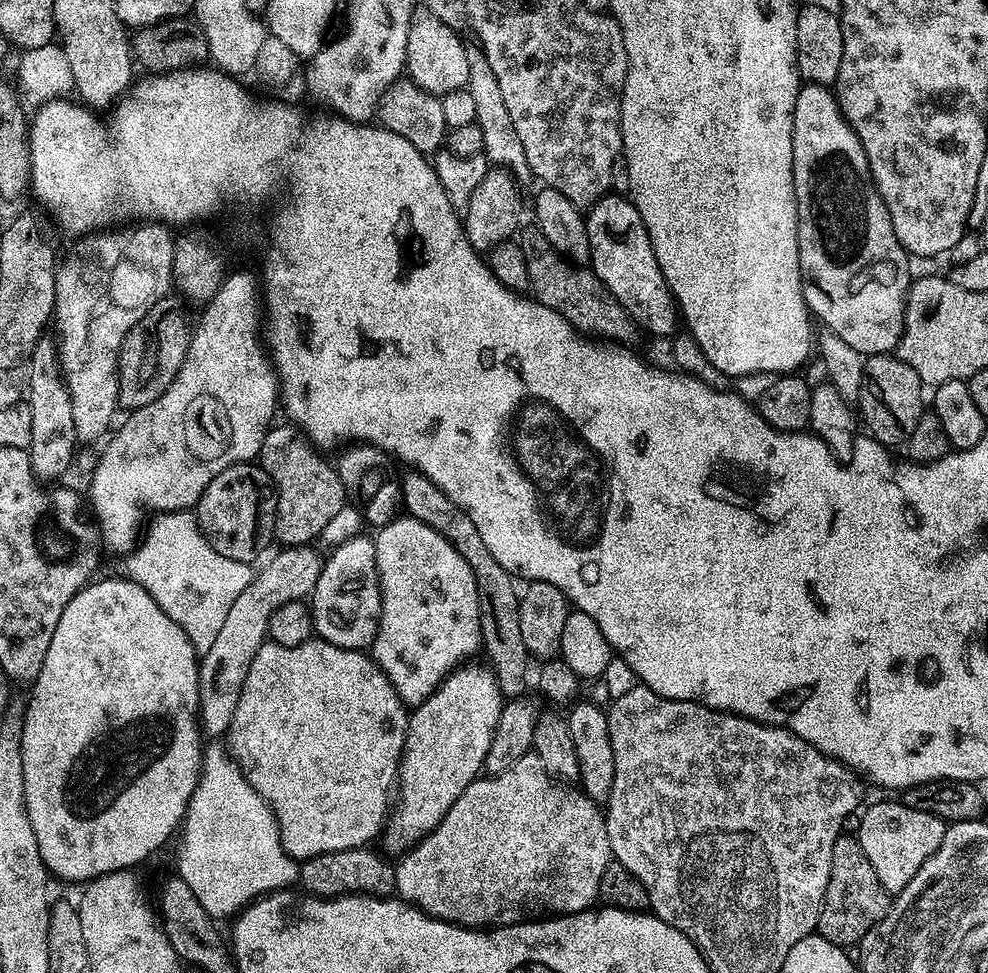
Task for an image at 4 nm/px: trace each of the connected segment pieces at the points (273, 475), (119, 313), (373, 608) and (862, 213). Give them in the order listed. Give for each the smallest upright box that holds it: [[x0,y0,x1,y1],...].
[[258,423,348,546],[54,222,174,441],[310,534,381,651],[792,83,910,358]]

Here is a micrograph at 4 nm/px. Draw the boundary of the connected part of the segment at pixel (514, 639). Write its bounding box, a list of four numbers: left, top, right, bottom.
[399,470,530,698]

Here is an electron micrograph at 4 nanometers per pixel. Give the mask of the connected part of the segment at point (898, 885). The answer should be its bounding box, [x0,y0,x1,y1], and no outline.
[858,800,945,894]

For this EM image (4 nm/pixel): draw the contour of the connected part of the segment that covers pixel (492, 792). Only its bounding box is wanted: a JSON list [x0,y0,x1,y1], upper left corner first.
[395,754,613,930]

